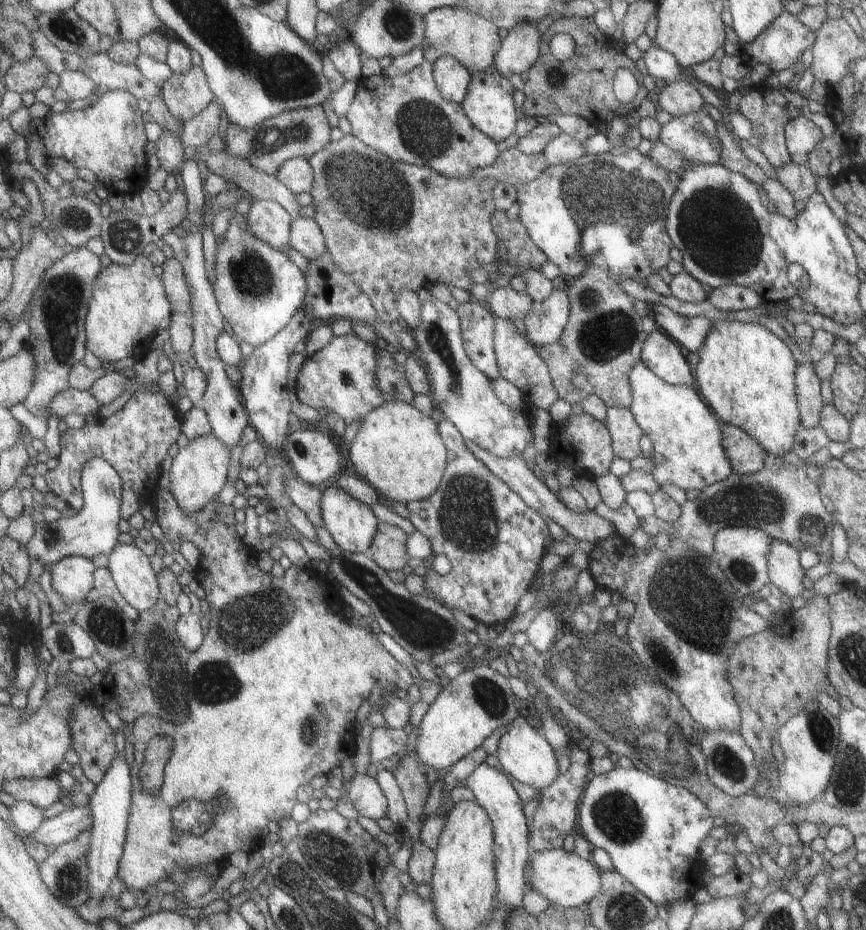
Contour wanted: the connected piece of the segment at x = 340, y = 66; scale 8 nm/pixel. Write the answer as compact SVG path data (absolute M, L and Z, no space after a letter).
M340 40L334 44L326 55L330 57L337 70L347 81L363 81L362 77L362 58L358 46L351 40Z

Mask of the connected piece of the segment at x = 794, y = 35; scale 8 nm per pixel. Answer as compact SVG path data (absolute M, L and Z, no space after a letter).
M785 10L759 36L743 46L754 64L770 66L772 72L790 68L812 46L816 31L804 26L796 15Z

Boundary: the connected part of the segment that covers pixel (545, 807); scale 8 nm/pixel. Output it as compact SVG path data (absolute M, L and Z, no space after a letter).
M581 742L571 743L570 767L563 774L554 780L543 790L541 801L538 803L538 808L530 820L530 844L531 850L540 853L551 849L560 849L563 846L565 838L571 834L575 827L576 818L578 818L578 806L586 787L586 779L589 770L591 757L588 751L583 751L580 748Z

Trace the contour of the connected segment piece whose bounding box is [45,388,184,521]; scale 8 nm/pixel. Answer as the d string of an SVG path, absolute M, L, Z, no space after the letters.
M142 388L139 390L138 393L136 393L125 405L122 410L117 412L116 414L110 416L110 418L104 419L100 421L100 423L97 424L85 424L85 426L79 430L74 430L74 429L69 429L66 434L64 434L62 438L62 453L60 454L59 459L59 464L54 470L48 470L48 472L45 475L45 478L47 480L47 483L49 484L50 490L52 490L58 497L64 499L68 505L77 511L80 511L84 506L85 506L85 499L84 499L84 494L83 494L83 489L82 489L82 479L83 479L83 471L84 468L88 465L88 462L91 462L95 460L97 457L104 458L107 462L110 462L116 470L120 472L120 475L123 476L124 483L126 485L124 486L124 493L123 496L125 497L123 499L123 518L128 521L131 516L134 516L137 512L139 512L139 508L141 503L152 503L158 496L159 488L158 484L156 484L156 481L160 479L160 476L162 476L162 473L164 470L162 470L162 462L166 456L168 456L170 452L170 448L174 446L178 442L178 438L182 436L183 433L183 422L184 422L184 416L181 414L179 409L175 406L174 403L171 402L170 399L165 398L161 392L152 392L152 390L149 390L150 388Z

